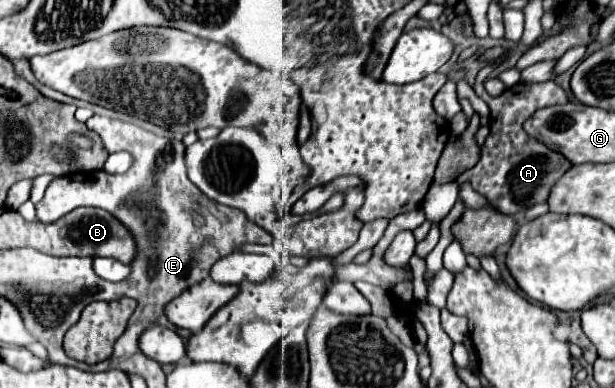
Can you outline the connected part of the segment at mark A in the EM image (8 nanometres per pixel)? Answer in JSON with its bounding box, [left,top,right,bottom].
[458,78,572,216]

